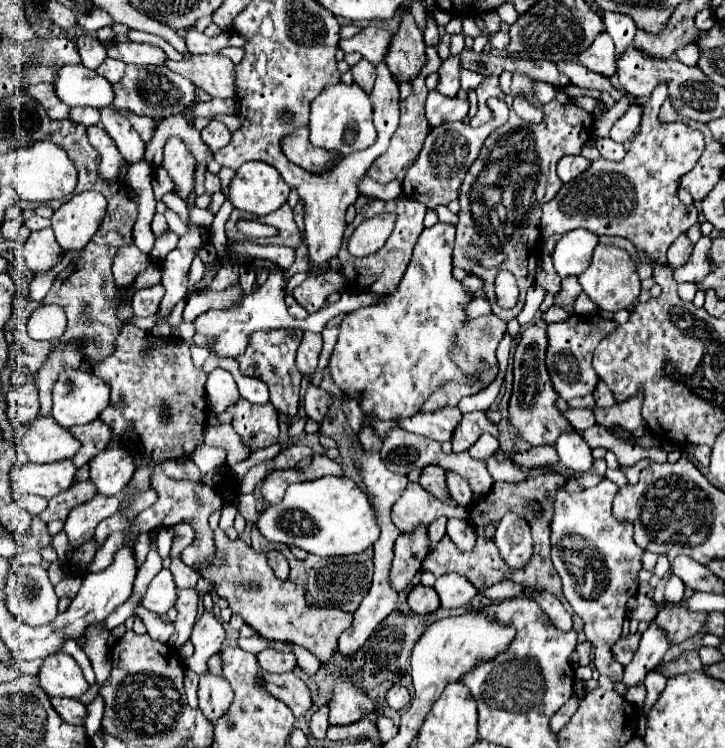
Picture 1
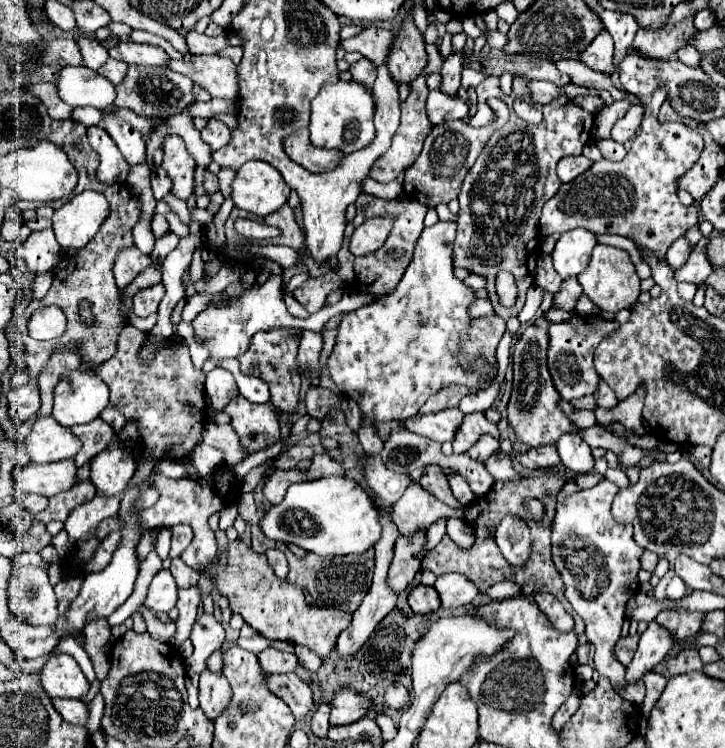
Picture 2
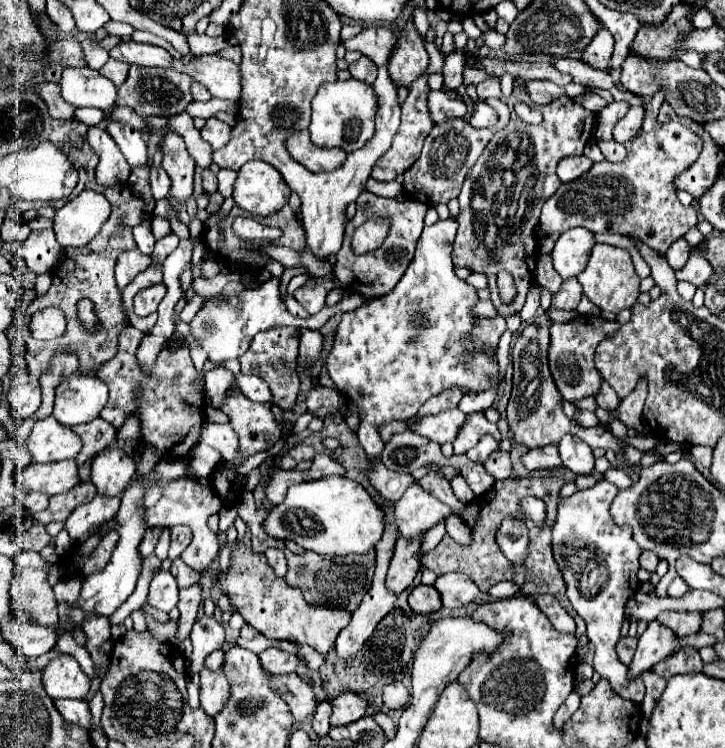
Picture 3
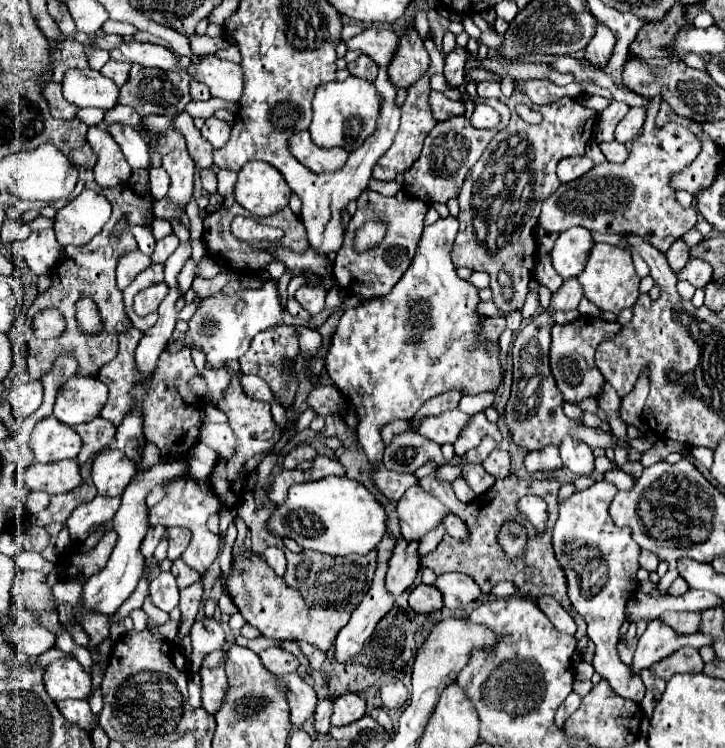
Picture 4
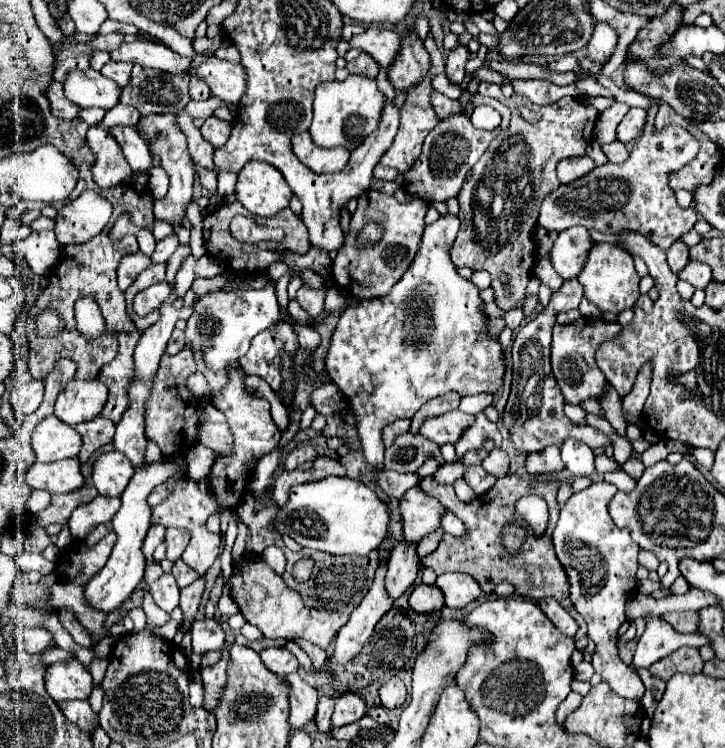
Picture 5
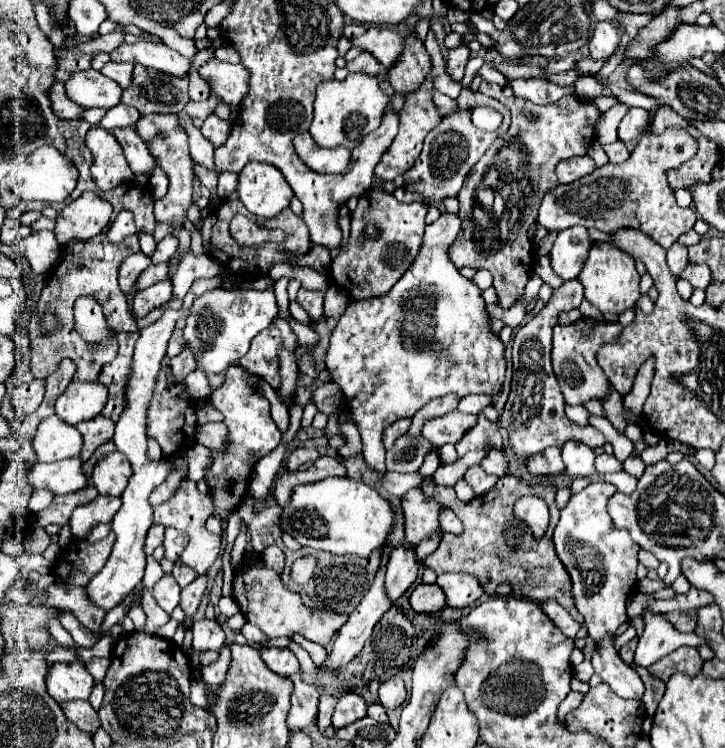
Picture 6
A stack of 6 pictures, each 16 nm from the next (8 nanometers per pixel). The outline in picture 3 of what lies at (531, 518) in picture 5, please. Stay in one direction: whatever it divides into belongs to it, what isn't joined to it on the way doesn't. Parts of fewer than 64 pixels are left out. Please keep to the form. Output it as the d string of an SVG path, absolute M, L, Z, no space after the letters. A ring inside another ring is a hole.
M526 496L526 498L522 498L520 508L522 508L522 512L524 512L538 528L544 526L544 520L546 520L546 504L544 504L540 498L536 498L536 496Z

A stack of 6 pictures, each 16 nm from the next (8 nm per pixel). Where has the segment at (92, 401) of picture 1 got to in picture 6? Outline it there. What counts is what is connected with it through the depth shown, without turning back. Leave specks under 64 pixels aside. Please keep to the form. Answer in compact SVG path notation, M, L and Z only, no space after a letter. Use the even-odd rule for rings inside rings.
M70 382L66 392L56 400L56 414L76 426L82 420L98 416L106 404L108 390L100 382Z

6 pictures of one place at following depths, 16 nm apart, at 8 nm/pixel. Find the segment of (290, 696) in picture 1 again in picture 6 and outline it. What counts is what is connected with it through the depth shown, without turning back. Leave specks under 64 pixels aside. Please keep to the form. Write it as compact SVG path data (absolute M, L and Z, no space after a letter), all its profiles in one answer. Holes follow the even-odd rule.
M290 676L294 682L294 692L292 692L292 708L288 714L288 728L302 730L308 726L316 726L318 722L318 698L320 692L316 686L308 684L302 680L302 676Z

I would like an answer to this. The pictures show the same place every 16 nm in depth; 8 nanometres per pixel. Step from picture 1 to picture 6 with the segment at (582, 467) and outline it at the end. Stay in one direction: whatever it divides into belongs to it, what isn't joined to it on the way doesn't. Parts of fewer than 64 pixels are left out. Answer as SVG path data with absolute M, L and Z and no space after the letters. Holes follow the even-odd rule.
M568 442L562 448L562 460L566 464L566 470L574 478L590 478L594 470L594 452L586 444Z

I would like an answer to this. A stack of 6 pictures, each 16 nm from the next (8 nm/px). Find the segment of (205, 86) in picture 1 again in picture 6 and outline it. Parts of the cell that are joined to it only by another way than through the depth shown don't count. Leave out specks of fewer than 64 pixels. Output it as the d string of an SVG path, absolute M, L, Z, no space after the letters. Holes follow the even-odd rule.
M220 60L206 62L200 70L200 76L212 84L216 96L226 104L238 108L250 88L250 72L242 64L230 64Z

